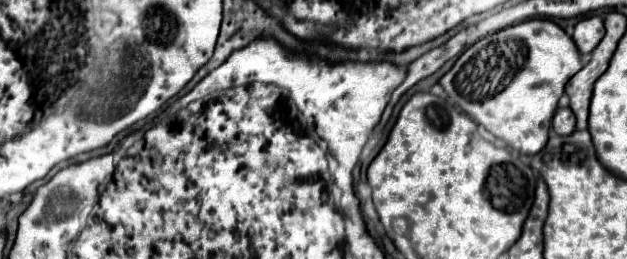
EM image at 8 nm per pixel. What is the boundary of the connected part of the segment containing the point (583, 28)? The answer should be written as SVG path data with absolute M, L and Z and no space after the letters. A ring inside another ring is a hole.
M590 16L580 20L574 26L574 34L572 34L580 54L590 54L602 40L602 36L604 36L604 24L600 22L600 16Z

